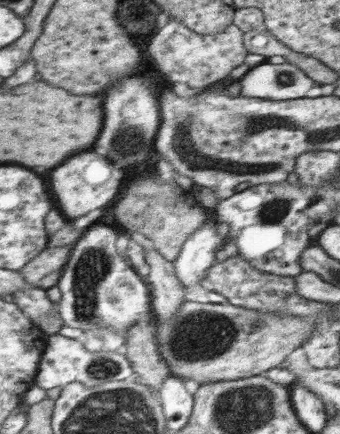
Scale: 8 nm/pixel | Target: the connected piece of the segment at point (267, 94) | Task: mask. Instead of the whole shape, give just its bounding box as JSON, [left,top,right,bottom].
[233,62,314,100]

